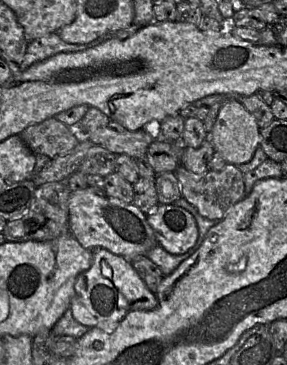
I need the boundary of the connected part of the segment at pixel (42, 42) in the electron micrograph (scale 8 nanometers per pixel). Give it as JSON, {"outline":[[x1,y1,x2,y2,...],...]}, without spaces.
{"outline":[[57,32,46,34,29,42,24,59,19,65,20,73,33,64,44,61,57,53,84,51,98,46,109,40,110,36,110,33,105,33,89,43,72,44,63,41]]}

